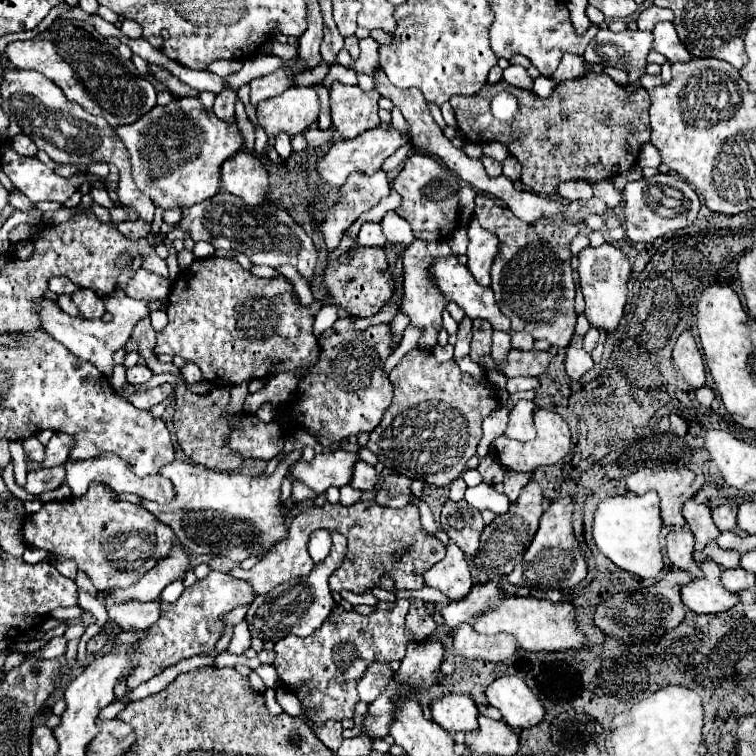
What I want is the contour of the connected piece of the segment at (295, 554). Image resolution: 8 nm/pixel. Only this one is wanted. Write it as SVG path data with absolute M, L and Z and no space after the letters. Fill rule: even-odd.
M359 501L351 507L343 507L341 503L325 503L323 507L307 507L299 515L295 515L289 525L289 535L275 543L273 549L249 571L239 573L241 579L253 585L253 589L261 595L269 593L273 587L289 581L291 577L309 575L311 557L307 551L309 535L315 529L335 529L347 537L347 555L337 573L333 573L333 593L341 593L349 589L353 593L365 593L381 583L383 577L391 577L395 589L421 589L425 587L423 573L437 561L445 557L445 545L431 533L427 533L419 521L417 505L407 505L401 509L381 507L373 501ZM403 551L399 559L395 553Z

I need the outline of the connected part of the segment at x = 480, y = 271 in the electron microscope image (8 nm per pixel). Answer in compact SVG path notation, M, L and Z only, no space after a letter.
M473 217L473 221L467 225L467 235L469 235L469 247L467 247L467 267L481 285L491 283L491 265L497 255L499 239L493 231L487 231L479 225L479 221Z

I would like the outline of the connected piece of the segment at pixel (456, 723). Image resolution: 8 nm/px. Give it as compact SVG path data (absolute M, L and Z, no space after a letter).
M445 695L431 703L431 717L449 733L477 731L479 709L473 699L465 695Z

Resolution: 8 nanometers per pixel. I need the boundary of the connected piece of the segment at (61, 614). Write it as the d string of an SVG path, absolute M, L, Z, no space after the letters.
M72 606L72 607L59 607L55 610L53 610L49 617L60 619L60 620L73 620L80 617L84 610L79 606Z

